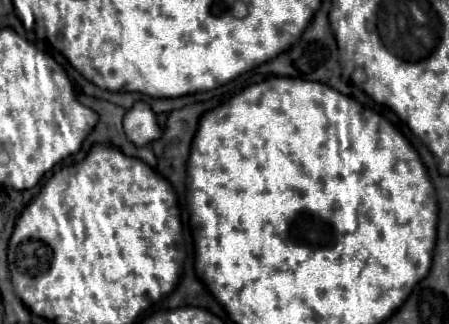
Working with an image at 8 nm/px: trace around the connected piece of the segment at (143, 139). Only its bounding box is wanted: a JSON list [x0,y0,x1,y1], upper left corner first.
[123,101,161,147]

